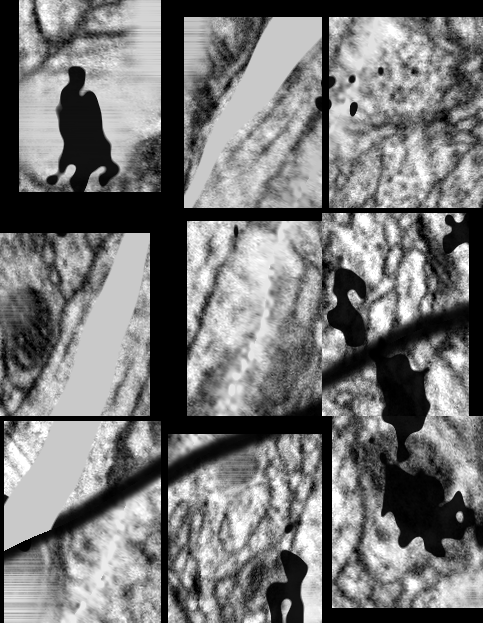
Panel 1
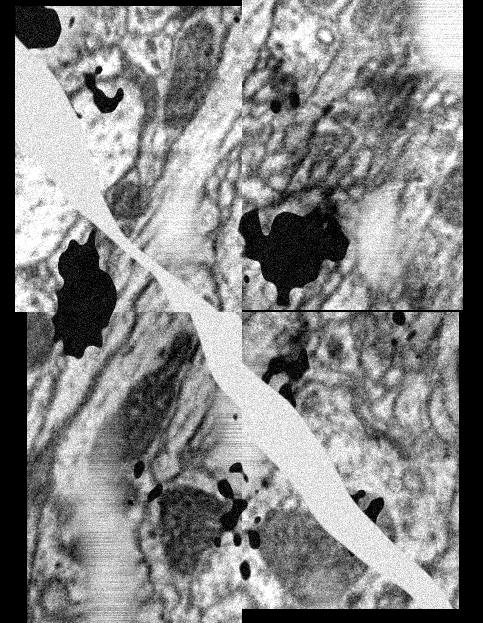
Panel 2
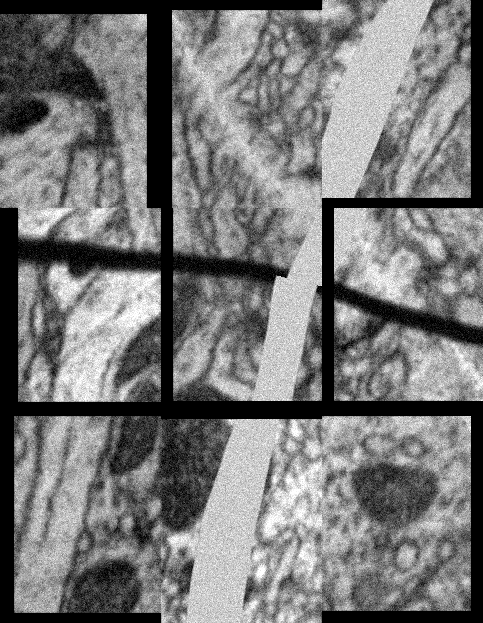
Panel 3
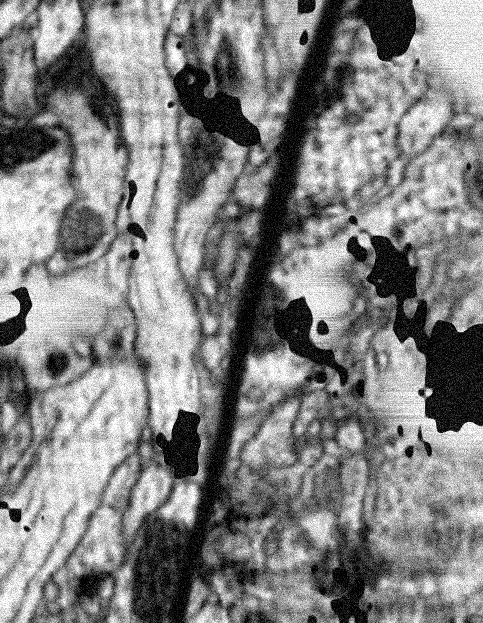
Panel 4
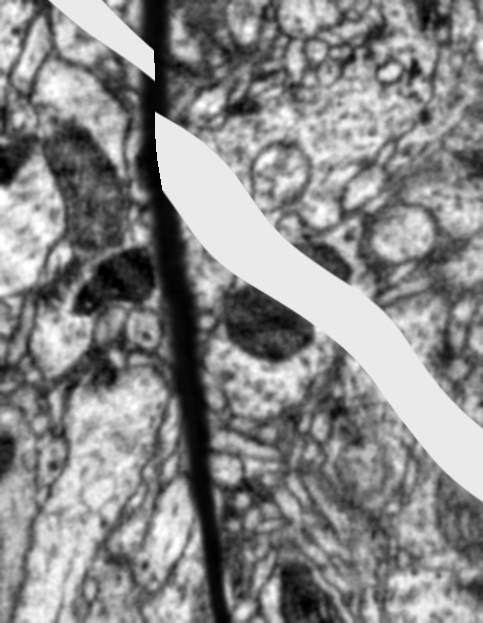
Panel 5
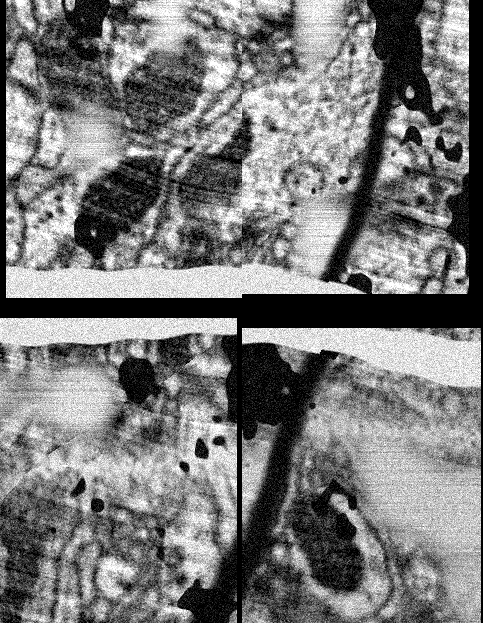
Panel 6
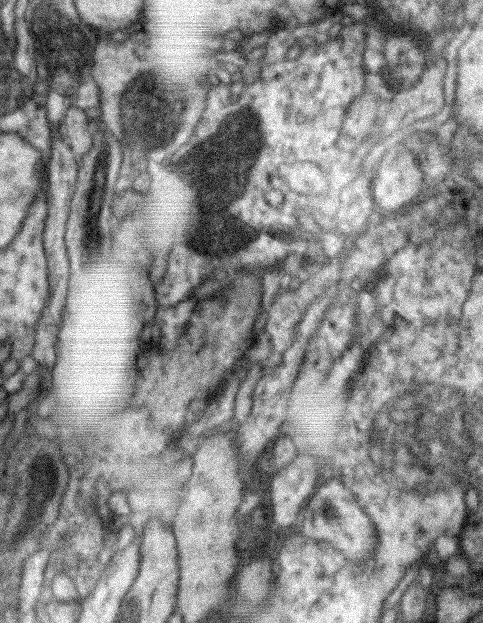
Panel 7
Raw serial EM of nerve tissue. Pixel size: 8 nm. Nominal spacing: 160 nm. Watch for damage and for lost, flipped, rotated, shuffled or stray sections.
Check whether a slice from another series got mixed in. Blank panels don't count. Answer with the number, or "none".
none

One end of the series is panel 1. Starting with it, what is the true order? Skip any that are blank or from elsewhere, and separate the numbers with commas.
1, 2, 3, 4, 5, 6, 7

